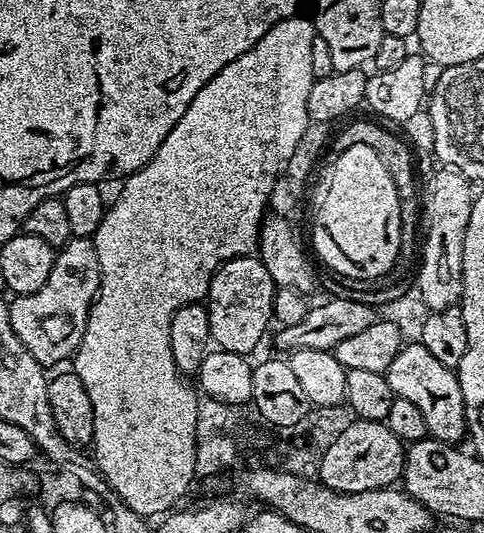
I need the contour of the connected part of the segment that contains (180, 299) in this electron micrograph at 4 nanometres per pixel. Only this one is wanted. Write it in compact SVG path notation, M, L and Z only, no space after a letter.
M292 16L283 18L249 52L237 56L221 72L217 72L203 85L201 92L193 96L189 108L177 120L177 124L165 136L161 148L148 160L135 174L127 175L115 203L108 205L103 211L103 219L93 236L95 251L97 252L97 264L99 265L99 293L91 304L91 311L85 324L83 340L79 349L73 355L73 372L85 384L85 392L89 392L89 404L93 404L93 462L103 478L115 491L116 497L124 502L133 512L150 516L149 514L162 515L170 511L171 506L191 486L191 481L196 481L194 470L196 430L201 419L199 402L195 399L196 391L186 386L184 375L175 367L171 349L169 348L169 324L173 320L173 312L190 302L203 302L209 292L211 277L215 275L216 268L230 258L246 258L254 255L259 248L259 229L263 227L263 220L269 210L270 193L273 192L274 182L279 175L284 173L284 167L291 157L294 149L305 132L309 119L307 116L307 101L309 100L309 88L316 78L312 69L312 47L316 36L315 23L310 17L299 18Z

